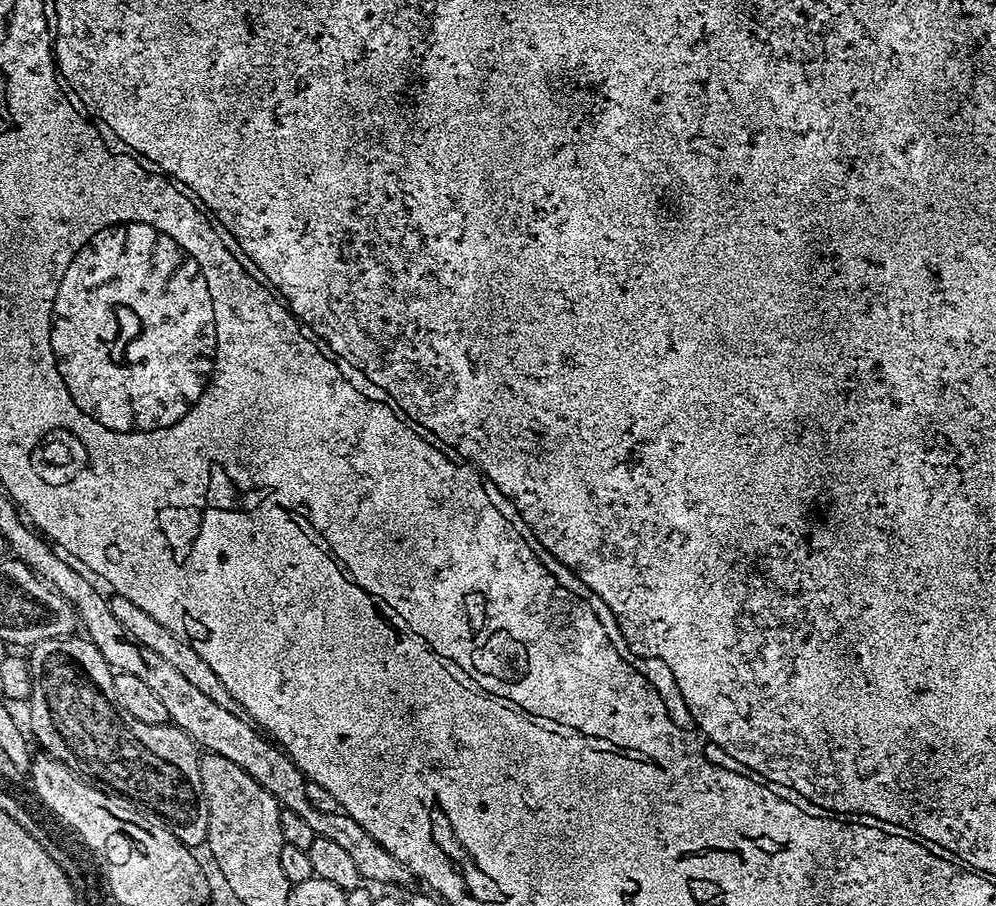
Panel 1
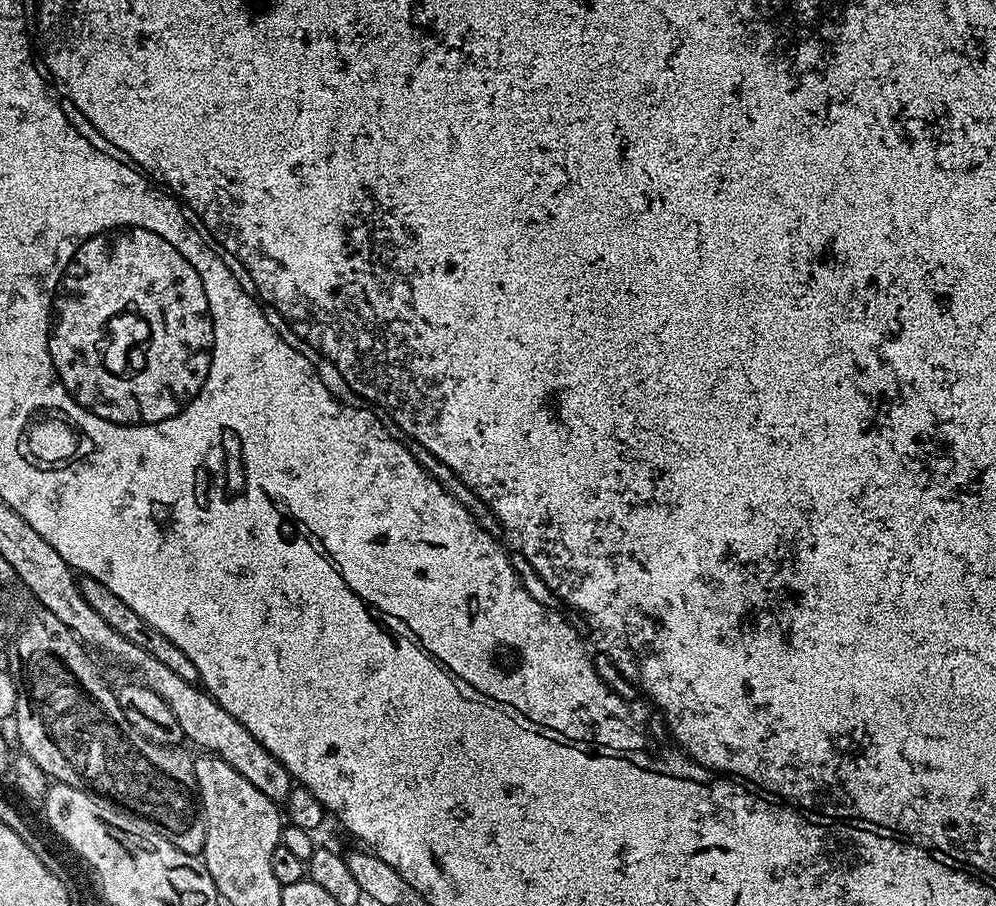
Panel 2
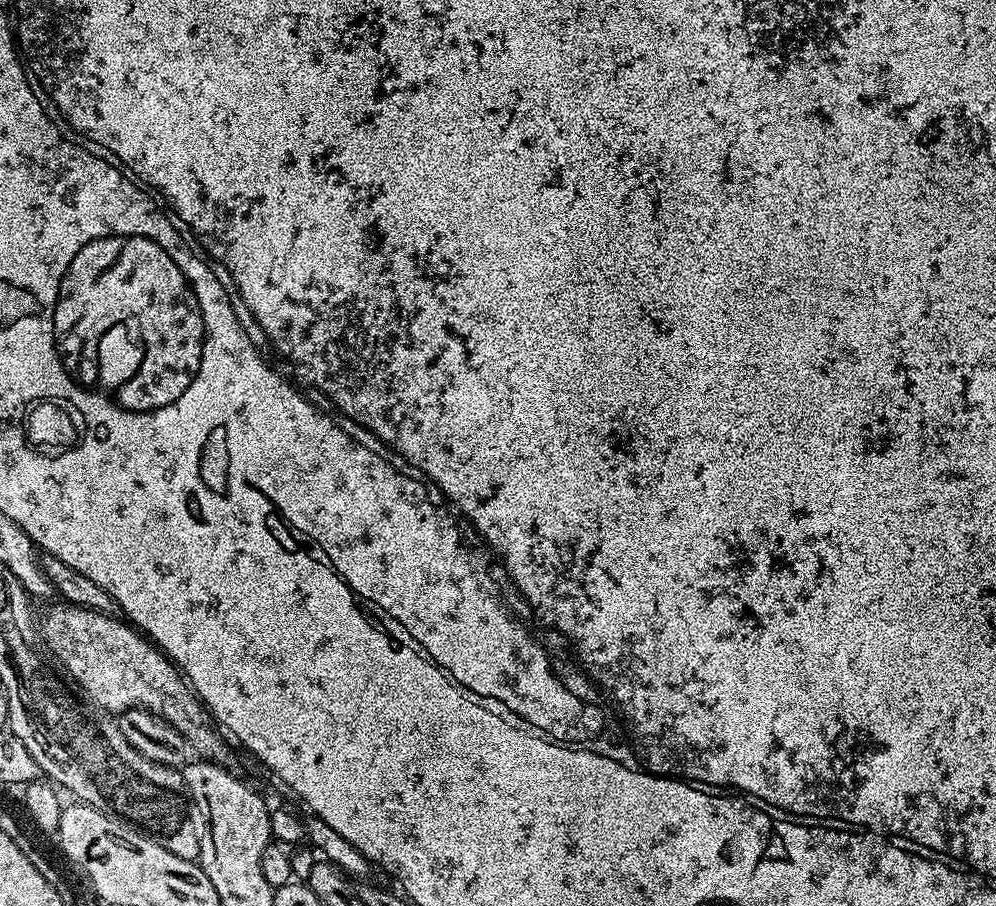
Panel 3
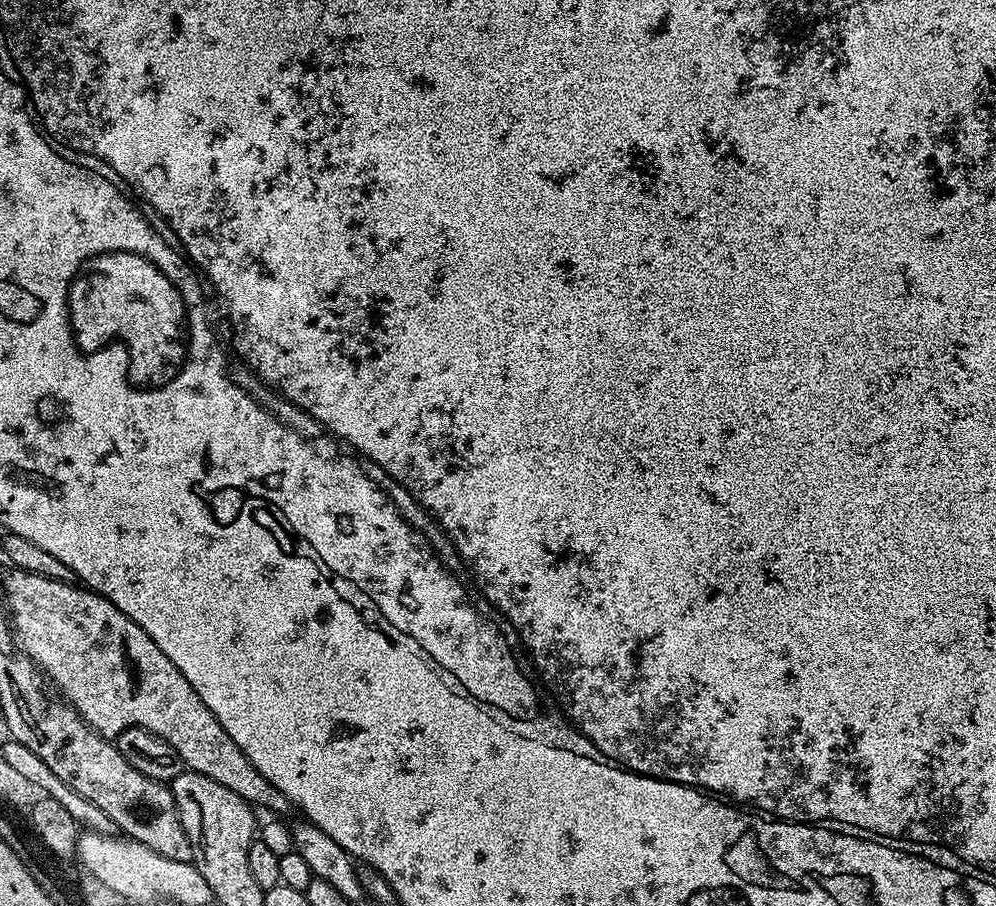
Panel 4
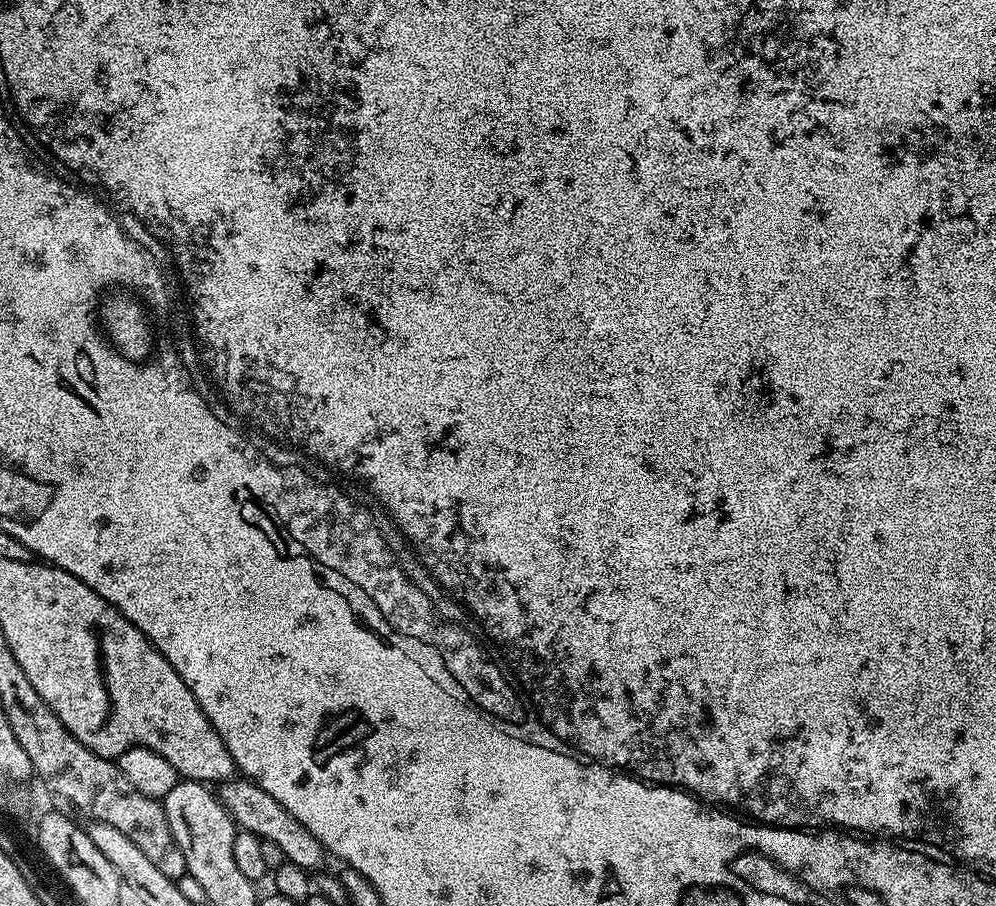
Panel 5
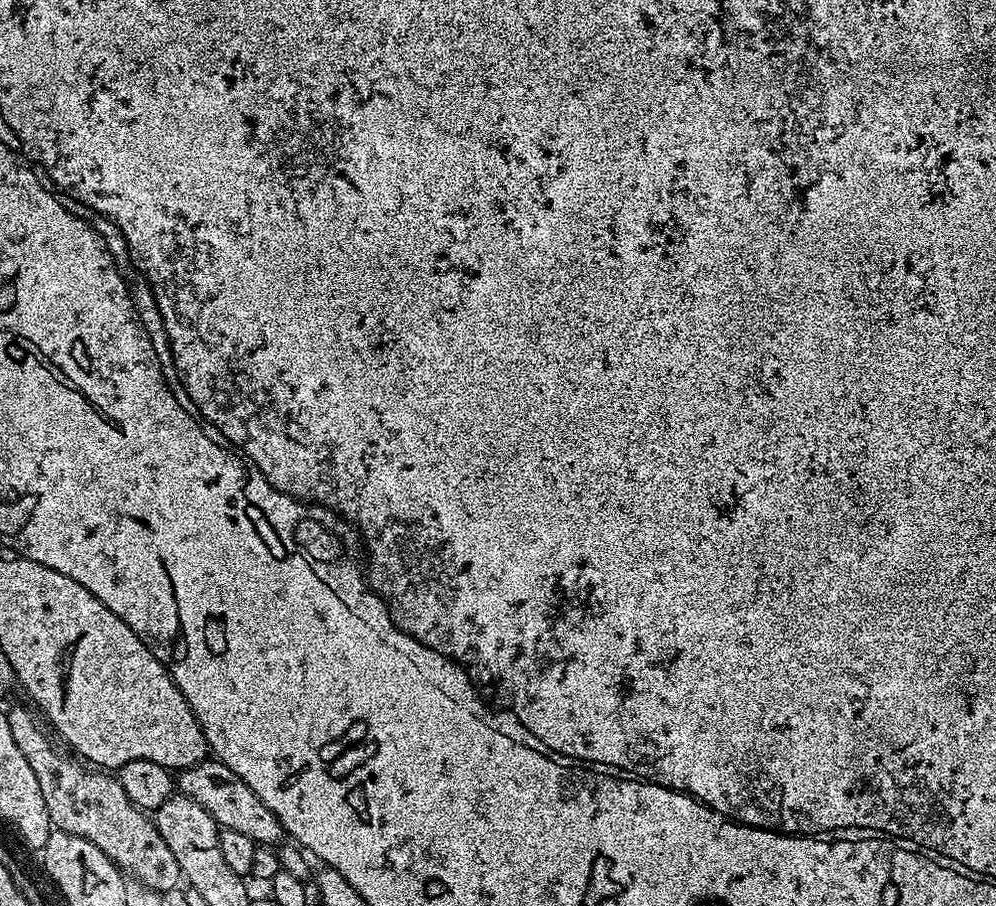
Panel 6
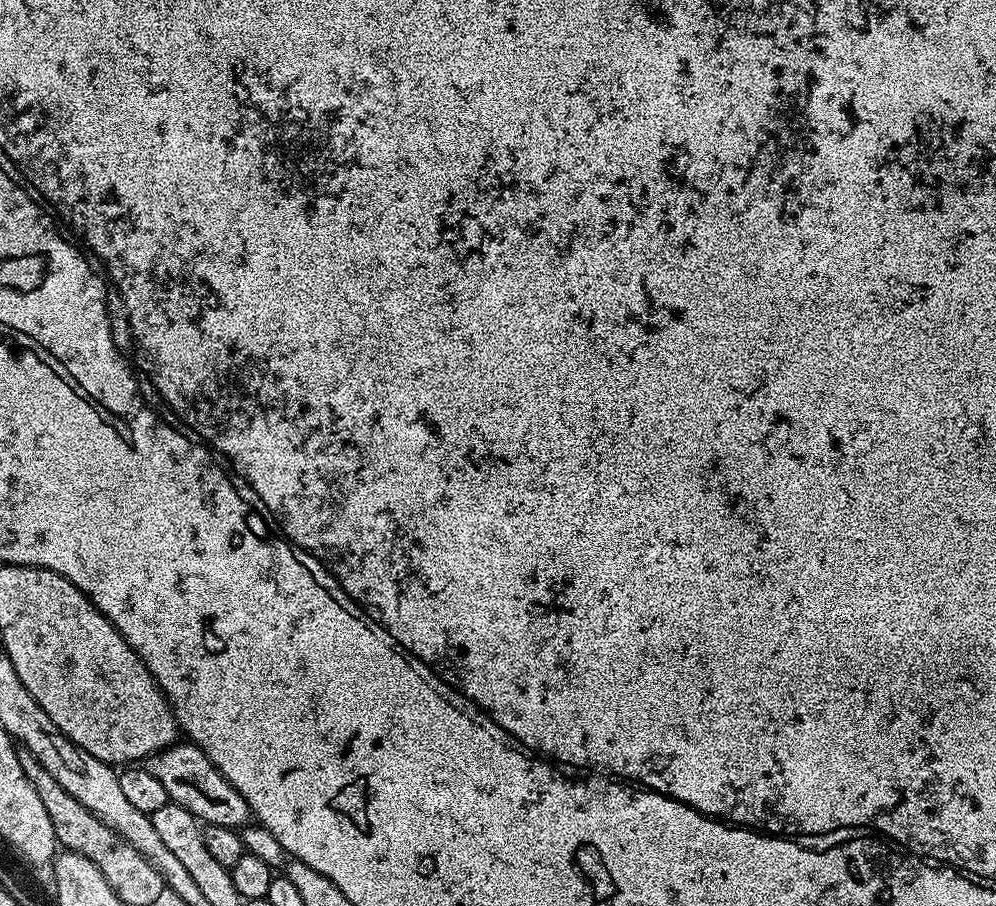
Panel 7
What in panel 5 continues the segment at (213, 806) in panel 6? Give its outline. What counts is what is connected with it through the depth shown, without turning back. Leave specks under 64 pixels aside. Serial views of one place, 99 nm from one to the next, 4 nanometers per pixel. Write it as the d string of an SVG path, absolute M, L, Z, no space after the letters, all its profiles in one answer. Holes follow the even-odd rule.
M233 778L223 781L219 785L218 795L222 806L236 821L237 829L258 834L261 840L274 842L281 848L287 863L302 866L309 874L325 867L326 853L322 842L318 842L318 838L314 838L314 834L310 834L310 830L306 830L306 826L302 826L302 822L298 822L286 806L282 806L282 802L270 798L270 794L266 794L266 790L258 787L253 780Z

